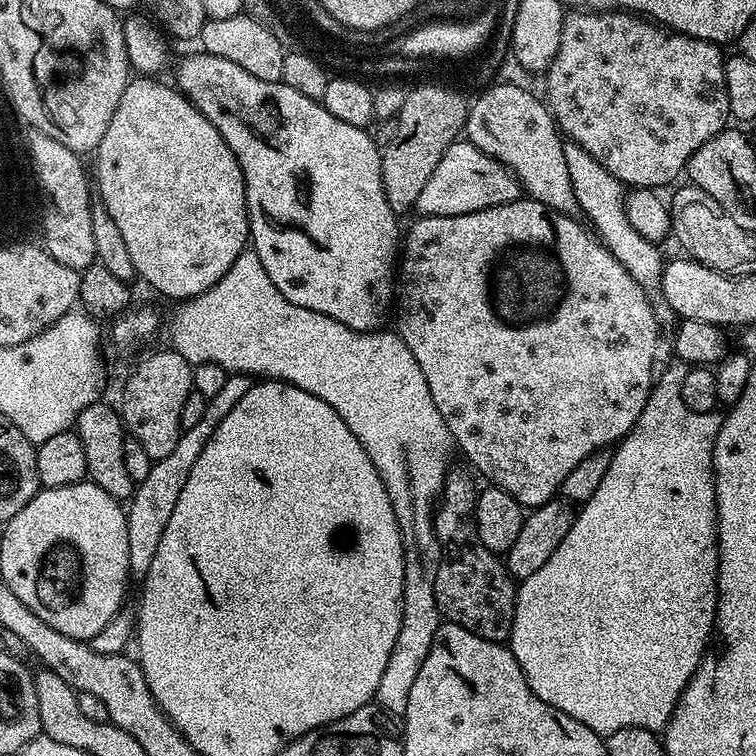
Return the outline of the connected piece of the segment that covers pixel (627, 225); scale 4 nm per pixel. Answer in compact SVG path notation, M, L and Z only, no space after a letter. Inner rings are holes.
M571 142L565 143L564 153L566 154L566 167L570 170L570 182L574 186L576 205L581 213L584 211L585 214L588 215L589 220L593 224L591 224L591 227L594 229L595 235L598 237L600 243L607 246L610 254L614 254L618 258L618 262L622 262L622 266L626 266L626 270L630 276L638 282L638 286L642 286L645 290L659 289L660 279L664 273L666 256L660 253L661 245L657 243L657 241L647 240L647 238L632 225L631 220L628 219L625 185L621 184L618 178L614 178L614 174L610 174L610 170L606 170L606 166L598 163L582 146Z

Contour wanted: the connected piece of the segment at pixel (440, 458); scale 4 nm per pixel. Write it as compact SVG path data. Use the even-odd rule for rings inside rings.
M245 246L242 254L234 258L234 266L230 266L230 270L226 270L210 290L177 303L173 308L176 309L172 317L166 320L168 340L172 343L169 345L171 351L182 354L188 364L217 364L230 374L246 372L253 378L283 380L285 384L298 386L306 390L306 394L322 398L326 406L334 409L338 418L350 426L354 438L362 442L362 450L370 454L370 462L374 462L374 470L378 470L378 478L382 478L386 494L390 494L390 506L394 506L394 518L404 543L402 626L398 630L398 642L394 642L394 650L390 650L390 658L386 661L386 671L378 681L374 700L389 714L404 713L414 678L418 678L418 670L422 670L422 662L426 662L426 654L430 654L430 642L434 642L434 634L442 623L438 602L434 598L434 578L438 578L442 550L432 525L432 513L450 471L448 459L454 453L452 435L442 414L438 414L438 406L434 406L434 398L430 398L430 386L426 386L422 366L418 366L414 354L410 354L410 346L406 346L395 331L350 330L350 326L318 310L294 306L294 302L287 300L278 286L270 282L262 258L258 258L256 249L251 246Z

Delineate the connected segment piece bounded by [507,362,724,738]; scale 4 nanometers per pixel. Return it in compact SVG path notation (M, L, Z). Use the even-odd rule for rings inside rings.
M683 362L673 363L661 376L659 373L658 379L652 385L650 398L646 398L646 406L642 410L638 422L633 426L632 431L615 445L614 451L611 453L612 461L606 470L606 474L602 474L602 482L598 482L598 490L594 490L594 494L590 494L590 498L579 505L578 511L572 517L572 525L566 534L566 538L562 538L562 542L558 542L558 550L554 550L554 554L550 554L550 558L546 558L546 562L542 562L540 569L534 570L534 574L530 574L530 578L519 581L516 590L516 609L514 610L512 632L507 639L514 658L522 666L522 674L534 695L542 698L542 702L546 702L550 706L570 714L570 718L578 718L578 722L582 722L582 726L590 726L590 730L594 730L599 736L605 738L614 734L615 731L626 730L628 727L642 727L656 734L667 726L673 710L675 710L676 705L680 702L680 697L684 695L684 688L692 681L692 675L696 673L698 666L704 661L705 655L709 651L710 641L713 639L716 626L716 607L718 606L718 542L716 540L716 477L712 475L712 467L714 466L714 442L718 438L718 430L722 426L724 416L719 411L699 412L698 410L690 410L690 406L686 406L686 402L682 402L682 378L686 378L689 365Z

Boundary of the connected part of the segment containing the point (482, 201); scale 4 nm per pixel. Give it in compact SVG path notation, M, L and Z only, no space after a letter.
M460 138L442 154L438 166L434 166L434 174L422 186L422 194L418 194L415 211L420 216L457 216L509 204L521 196L520 181L505 164L478 150L467 138Z

